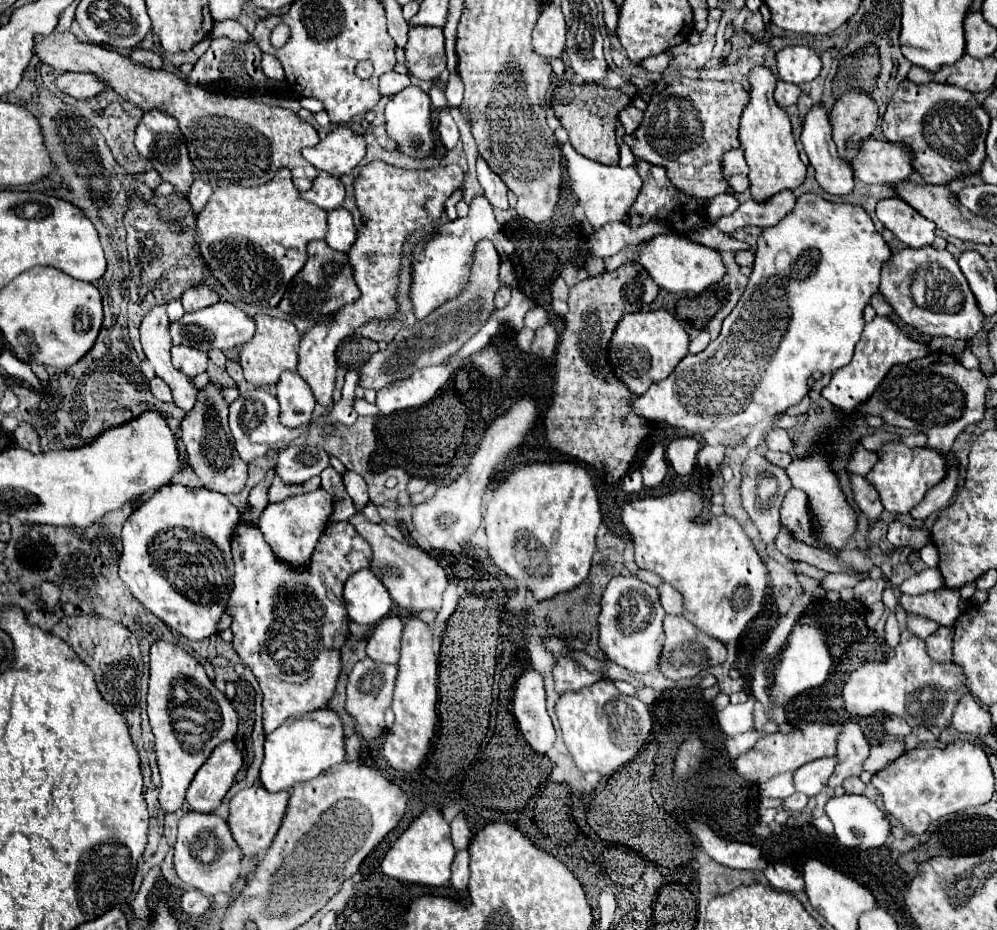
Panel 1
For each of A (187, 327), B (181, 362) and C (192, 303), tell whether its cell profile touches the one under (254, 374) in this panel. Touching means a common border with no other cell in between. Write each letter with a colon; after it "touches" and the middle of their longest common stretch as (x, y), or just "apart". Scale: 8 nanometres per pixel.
A: touches (253, 334)
B: apart
C: apart

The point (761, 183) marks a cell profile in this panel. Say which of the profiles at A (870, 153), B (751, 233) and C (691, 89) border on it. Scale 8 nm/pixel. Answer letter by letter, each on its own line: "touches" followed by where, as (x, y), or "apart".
A: apart
B: apart
C: touches (739, 119)

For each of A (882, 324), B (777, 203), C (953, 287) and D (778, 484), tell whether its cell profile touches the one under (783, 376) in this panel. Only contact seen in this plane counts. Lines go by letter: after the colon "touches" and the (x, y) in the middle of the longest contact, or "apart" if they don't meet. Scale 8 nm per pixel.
A: touches (853, 351)
B: touches (783, 216)
C: touches (880, 271)
D: touches (741, 487)

